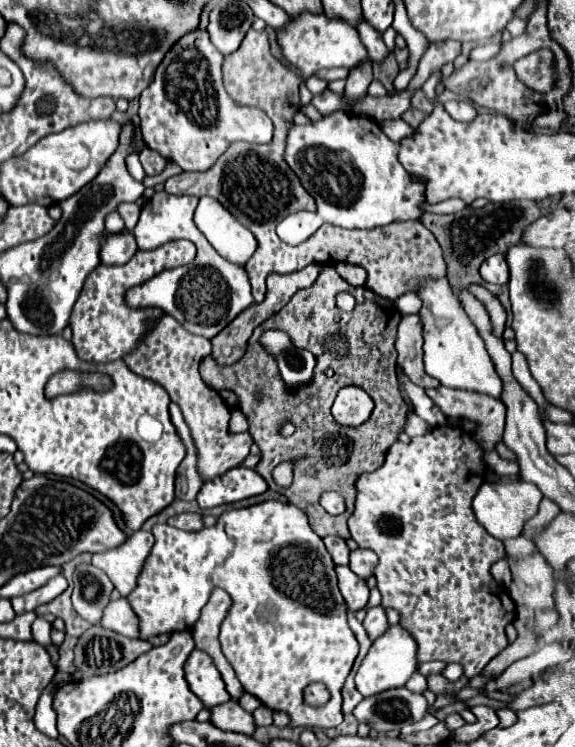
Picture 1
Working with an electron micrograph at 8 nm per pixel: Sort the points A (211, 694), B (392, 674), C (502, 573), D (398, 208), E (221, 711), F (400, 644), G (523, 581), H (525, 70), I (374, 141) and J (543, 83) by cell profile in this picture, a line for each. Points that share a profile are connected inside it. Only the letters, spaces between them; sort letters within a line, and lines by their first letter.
A
B F
C
D I
E
G
H J

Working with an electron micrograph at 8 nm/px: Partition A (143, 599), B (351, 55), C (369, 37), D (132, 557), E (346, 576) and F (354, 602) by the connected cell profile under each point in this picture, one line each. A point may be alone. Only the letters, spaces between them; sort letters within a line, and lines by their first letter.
A
B
C
D
E F

